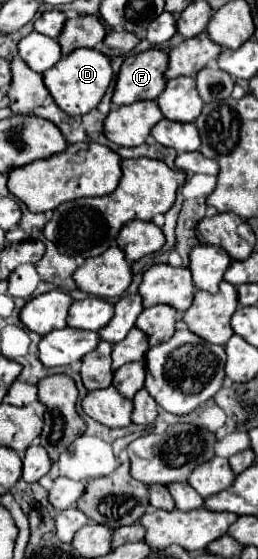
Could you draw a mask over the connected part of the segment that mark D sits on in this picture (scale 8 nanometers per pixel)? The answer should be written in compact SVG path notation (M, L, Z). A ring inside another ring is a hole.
M75 49L73 53L63 57L55 67L45 71L43 79L45 79L45 87L49 89L55 103L67 115L77 117L77 115L89 113L91 109L95 109L99 105L107 87L113 81L113 69L111 69L111 63L109 63L107 55L103 55L95 49Z

